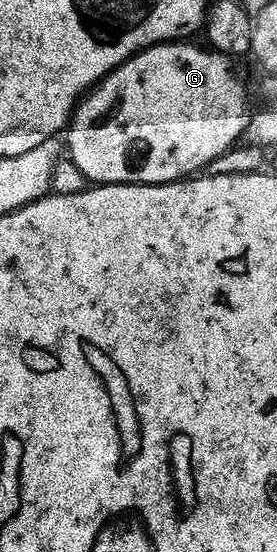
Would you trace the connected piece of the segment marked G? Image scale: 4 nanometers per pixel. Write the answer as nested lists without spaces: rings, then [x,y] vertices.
[[[177,41],[175,43],[159,43],[156,47],[147,47],[139,51],[132,59],[127,59],[111,75],[107,75],[101,83],[97,83],[83,99],[80,100],[72,122],[66,128],[66,151],[72,163],[82,169],[82,173],[92,185],[107,185],[110,183],[141,183],[143,187],[157,187],[163,183],[178,183],[199,176],[219,156],[234,149],[247,134],[251,123],[251,112],[248,111],[248,97],[242,82],[232,72],[233,63],[227,56],[203,46],[195,47],[192,41]]]

